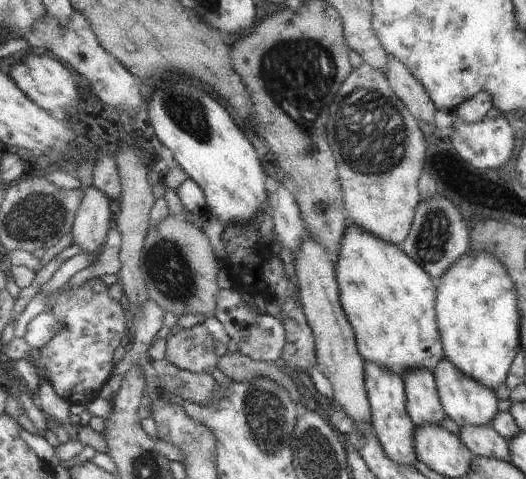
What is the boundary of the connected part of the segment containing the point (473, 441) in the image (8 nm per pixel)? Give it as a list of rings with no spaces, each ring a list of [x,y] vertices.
[[[492,426],[460,429],[460,438],[464,445],[478,457],[495,457],[497,460],[509,460],[507,440],[502,439]]]

